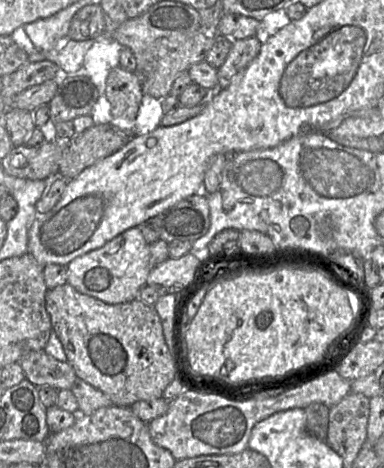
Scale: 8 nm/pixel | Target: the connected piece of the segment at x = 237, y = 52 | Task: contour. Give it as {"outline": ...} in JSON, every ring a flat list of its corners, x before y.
{"outline":[[256,37,234,40,223,65,218,68,218,89,228,87,234,77,242,71,260,52,262,42]]}

